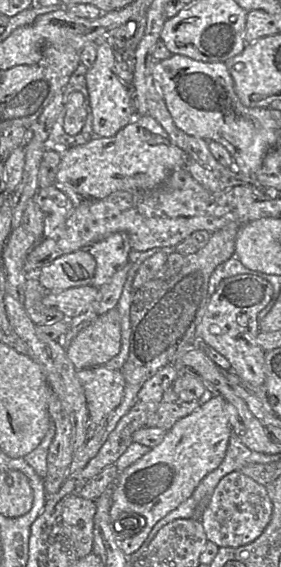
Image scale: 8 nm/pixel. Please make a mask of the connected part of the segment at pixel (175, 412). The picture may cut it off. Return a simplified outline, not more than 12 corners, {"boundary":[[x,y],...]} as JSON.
{"boundary":[[172,386],[145,427],[169,431],[202,401],[183,402]]}

